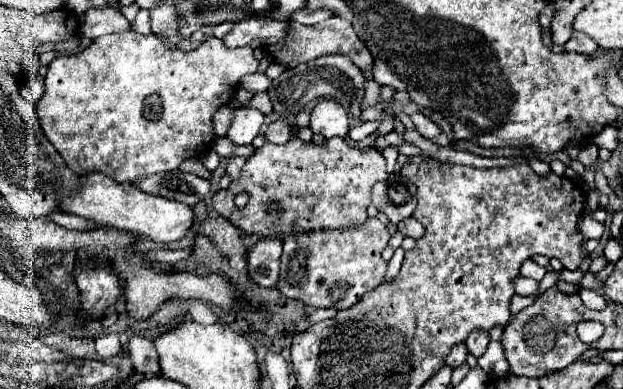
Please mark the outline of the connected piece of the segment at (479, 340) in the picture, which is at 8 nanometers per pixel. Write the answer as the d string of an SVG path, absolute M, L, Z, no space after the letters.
M473 330L473 332L467 336L465 344L467 344L469 352L471 352L475 358L479 358L479 356L487 350L487 344L489 344L489 334L487 334L485 330Z

